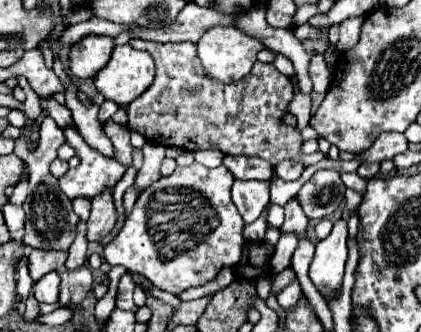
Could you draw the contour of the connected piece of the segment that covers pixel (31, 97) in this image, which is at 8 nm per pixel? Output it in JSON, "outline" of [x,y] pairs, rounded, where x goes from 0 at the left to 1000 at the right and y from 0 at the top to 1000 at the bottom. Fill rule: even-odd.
{"outline":[[[40,232],[40,250],[45,259],[57,268],[62,286],[62,301],[57,307],[59,343],[64,352],[83,361],[88,346],[95,346],[100,337],[95,319],[95,295],[93,289],[74,268],[64,238],[55,238],[55,232]]]}

